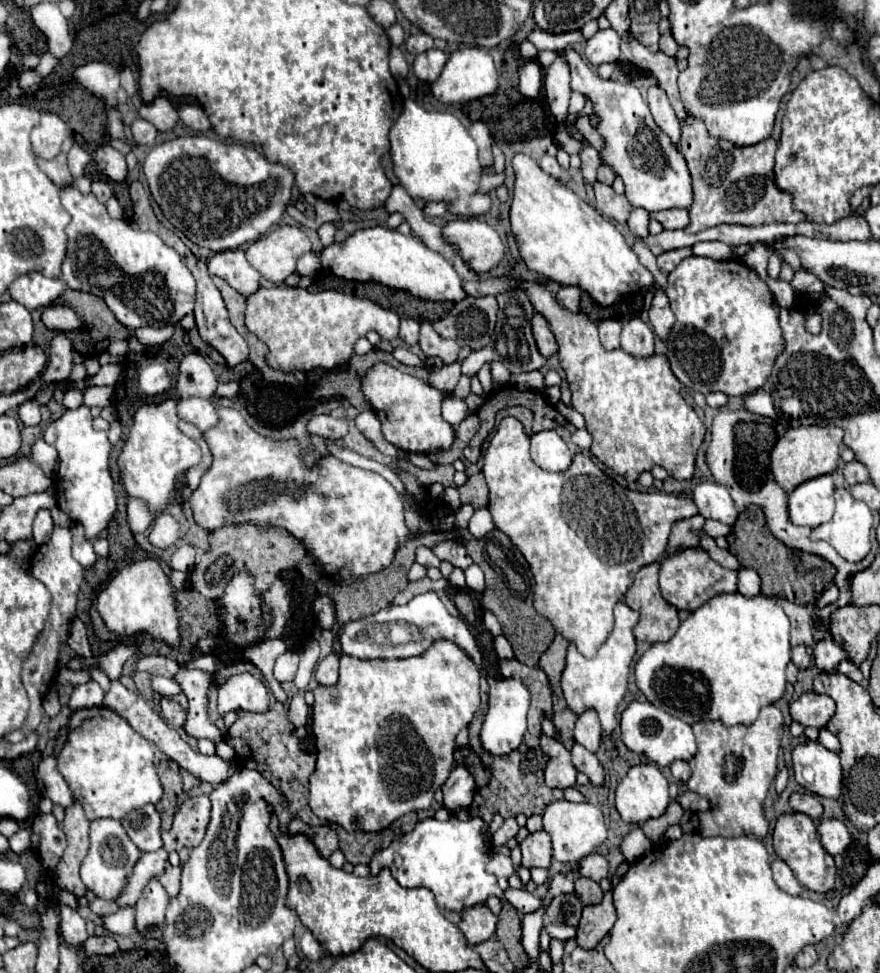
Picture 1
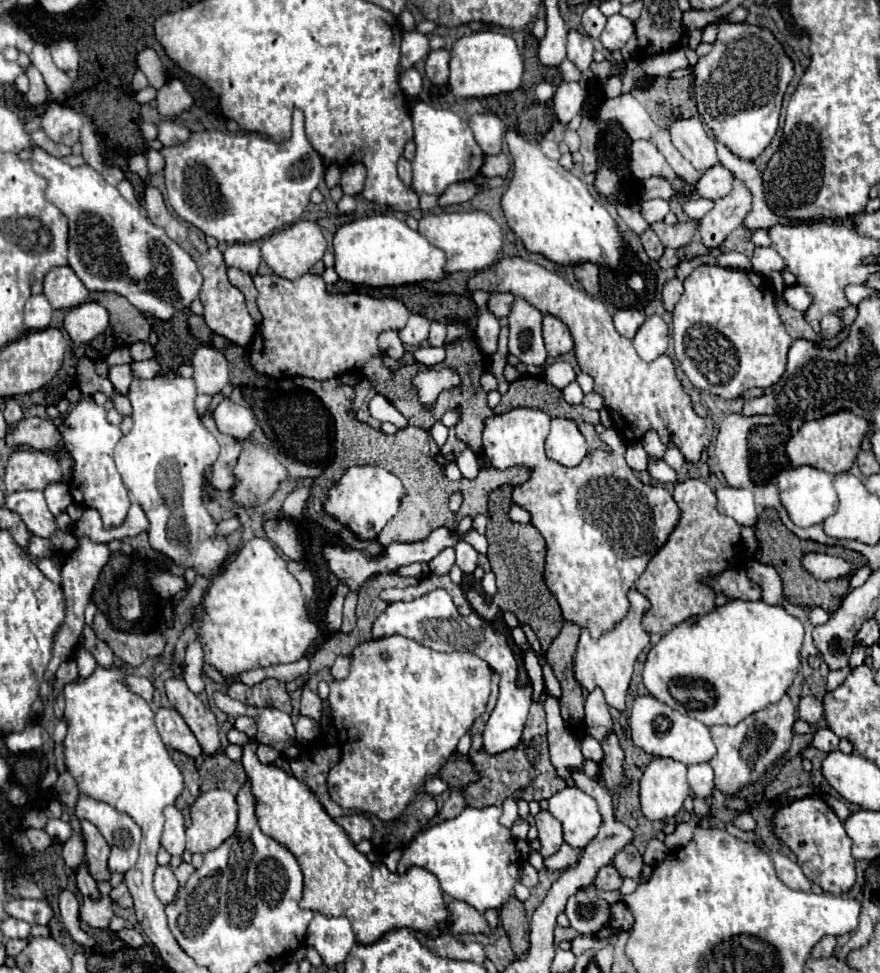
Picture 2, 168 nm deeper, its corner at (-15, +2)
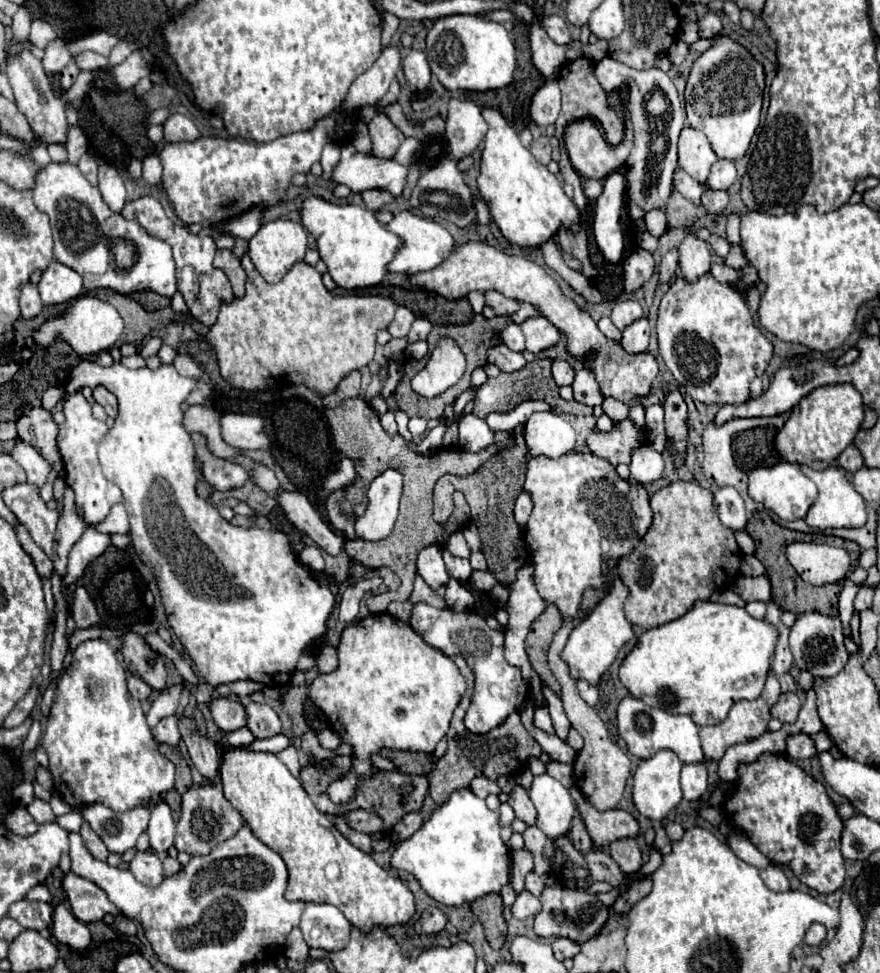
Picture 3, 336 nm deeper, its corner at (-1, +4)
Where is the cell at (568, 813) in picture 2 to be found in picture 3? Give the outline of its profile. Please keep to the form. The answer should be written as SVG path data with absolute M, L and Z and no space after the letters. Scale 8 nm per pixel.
M541 774L533 778L529 788L531 802L537 810L535 826L545 832L549 838L559 838L569 832L569 824L573 820L575 802L569 790L549 774Z

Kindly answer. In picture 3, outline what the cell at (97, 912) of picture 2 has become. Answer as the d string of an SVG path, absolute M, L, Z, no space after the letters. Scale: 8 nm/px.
M69 872L63 880L63 888L69 896L73 914L81 922L95 922L101 920L105 914L113 914L113 916L121 914L117 906L105 896L105 892L97 888L97 884L93 884L91 880L85 880Z

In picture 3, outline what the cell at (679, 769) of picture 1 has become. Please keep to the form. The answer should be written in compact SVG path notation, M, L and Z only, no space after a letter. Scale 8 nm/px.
M685 764L681 770L681 788L685 800L699 800L707 792L705 764Z

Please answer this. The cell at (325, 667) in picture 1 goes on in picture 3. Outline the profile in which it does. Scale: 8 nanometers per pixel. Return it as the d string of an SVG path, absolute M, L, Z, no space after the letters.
M325 646L317 656L319 672L333 672L337 668L337 648Z

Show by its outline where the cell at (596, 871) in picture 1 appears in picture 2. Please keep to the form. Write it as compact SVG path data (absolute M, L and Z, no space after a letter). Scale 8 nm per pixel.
M627 844L611 862L617 872L623 876L623 878L633 878L633 880L639 880L641 878L641 870L643 870L643 858L641 858L641 852L633 846L633 844Z

